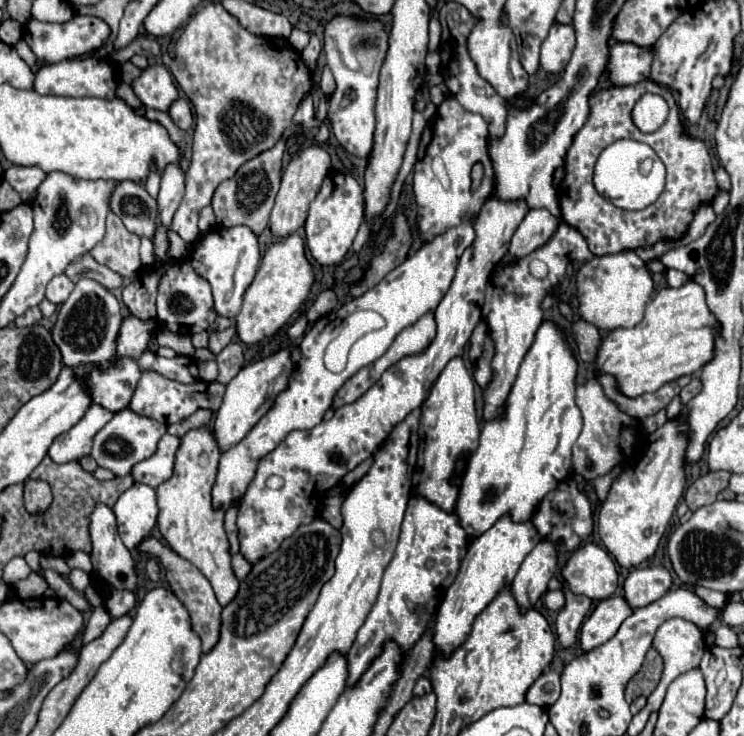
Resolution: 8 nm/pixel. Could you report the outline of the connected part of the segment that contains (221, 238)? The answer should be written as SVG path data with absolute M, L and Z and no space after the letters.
M217 227L201 239L201 243L189 255L189 261L195 267L195 271L211 283L215 311L223 317L235 319L241 309L243 295L247 287L253 283L253 277L261 261L257 235L249 227L229 227L229 229Z

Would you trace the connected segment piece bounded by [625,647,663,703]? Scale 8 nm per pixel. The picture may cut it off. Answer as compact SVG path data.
M651 647L647 651L647 657L645 657L645 663L643 667L639 669L639 673L635 673L627 687L625 687L625 699L631 703L635 697L641 695L641 691L653 691L661 679L661 673L663 673L663 659L661 655Z

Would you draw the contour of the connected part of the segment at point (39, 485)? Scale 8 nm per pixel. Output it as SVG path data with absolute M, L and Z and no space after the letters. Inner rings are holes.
M25 481L25 509L29 513L43 513L51 505L51 489L45 481Z

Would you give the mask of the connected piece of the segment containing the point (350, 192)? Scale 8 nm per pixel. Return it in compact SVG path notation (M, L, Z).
M329 173L309 207L309 215L305 221L305 233L307 233L307 245L311 255L321 265L339 265L347 251L351 249L351 243L359 231L359 225L363 223L363 189L357 183L357 179L349 173Z

